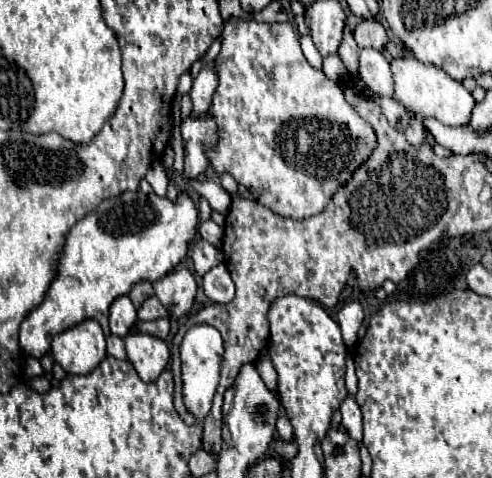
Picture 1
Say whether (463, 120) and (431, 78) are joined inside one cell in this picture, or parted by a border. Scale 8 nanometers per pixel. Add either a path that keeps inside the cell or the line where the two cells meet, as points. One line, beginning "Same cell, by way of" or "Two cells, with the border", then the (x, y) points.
Same cell, by way of (447, 97)

